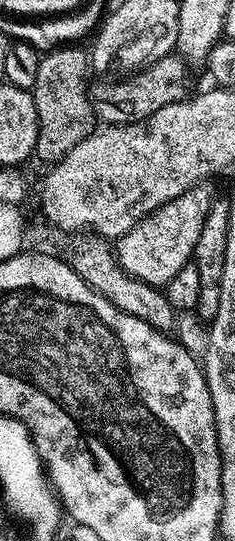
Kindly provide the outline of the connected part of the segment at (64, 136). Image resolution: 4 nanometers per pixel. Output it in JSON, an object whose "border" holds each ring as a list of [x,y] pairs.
{"border":[[[59,45],[42,55],[32,92],[38,118],[38,136],[34,146],[37,158],[57,161],[66,155],[96,127],[96,107],[86,92],[86,78],[91,77],[91,63],[87,52],[78,45]]]}

